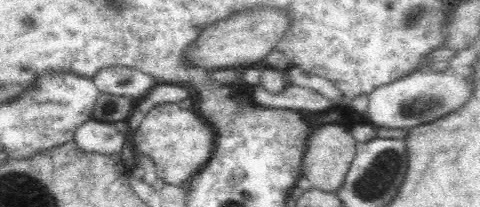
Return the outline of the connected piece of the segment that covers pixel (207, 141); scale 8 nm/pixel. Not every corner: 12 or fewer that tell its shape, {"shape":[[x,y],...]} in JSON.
{"shape":[[162,103],[131,136],[158,179],[186,190],[216,133],[200,114]]}

